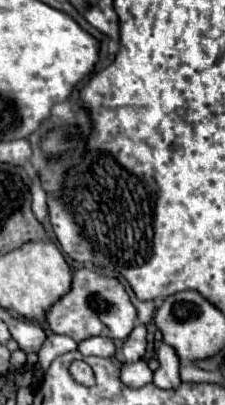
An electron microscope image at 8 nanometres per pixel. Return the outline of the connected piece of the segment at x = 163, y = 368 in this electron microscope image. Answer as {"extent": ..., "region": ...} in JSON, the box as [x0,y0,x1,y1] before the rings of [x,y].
{"extent":[153,343,181,389],"region":[[[161,343],[161,345],[163,345],[163,363],[155,371],[153,383],[157,387],[161,387],[161,389],[173,389],[173,387],[181,385],[181,379],[179,379],[179,359],[177,359],[173,347],[169,347],[167,343]]]}

